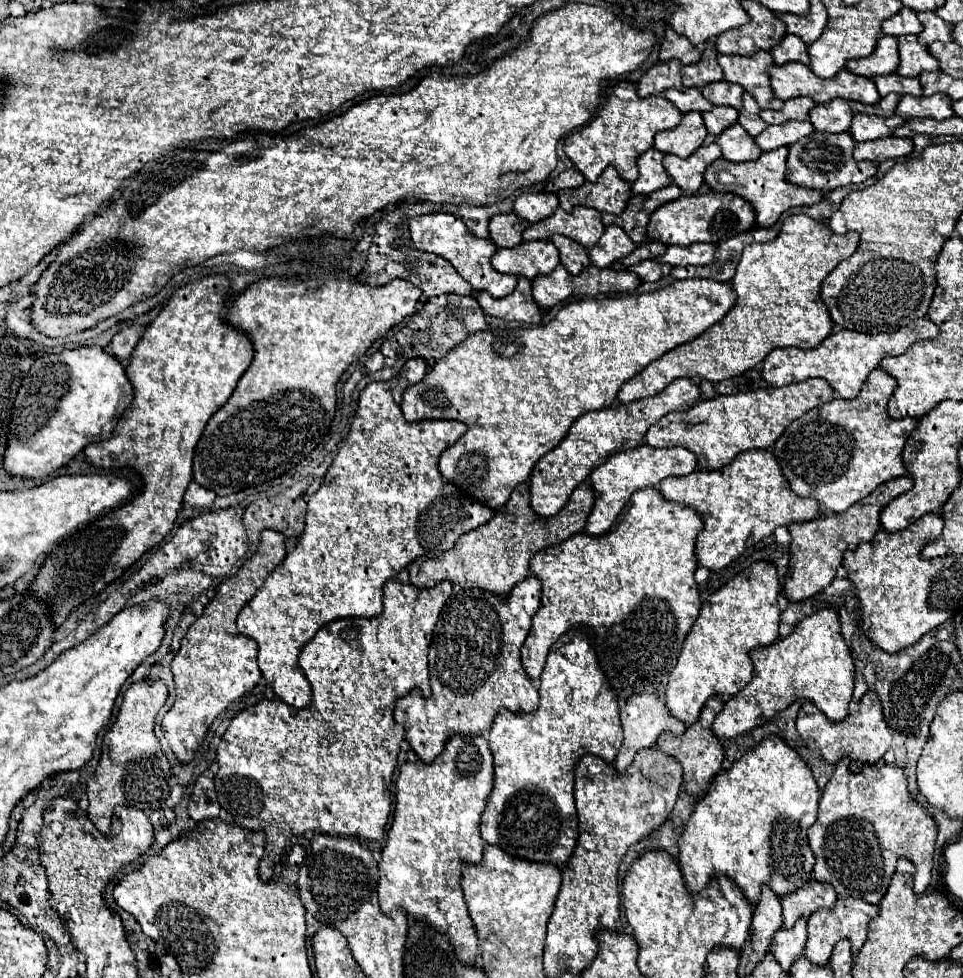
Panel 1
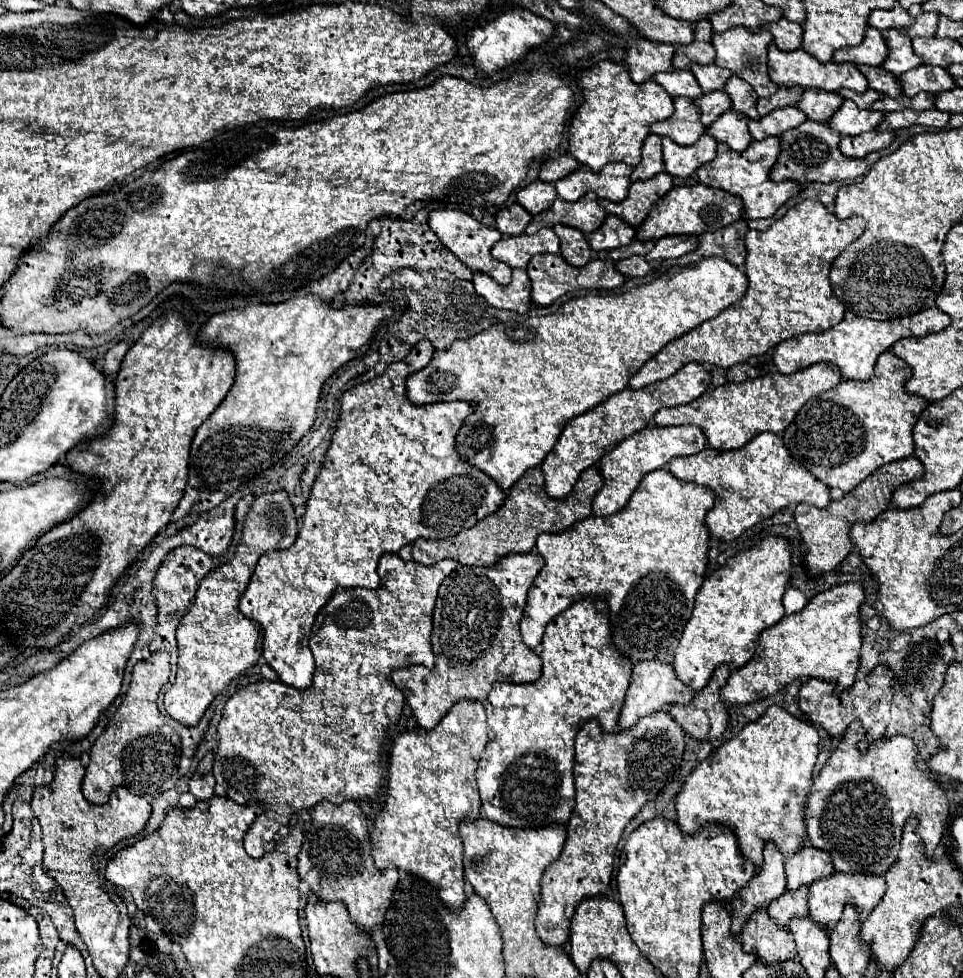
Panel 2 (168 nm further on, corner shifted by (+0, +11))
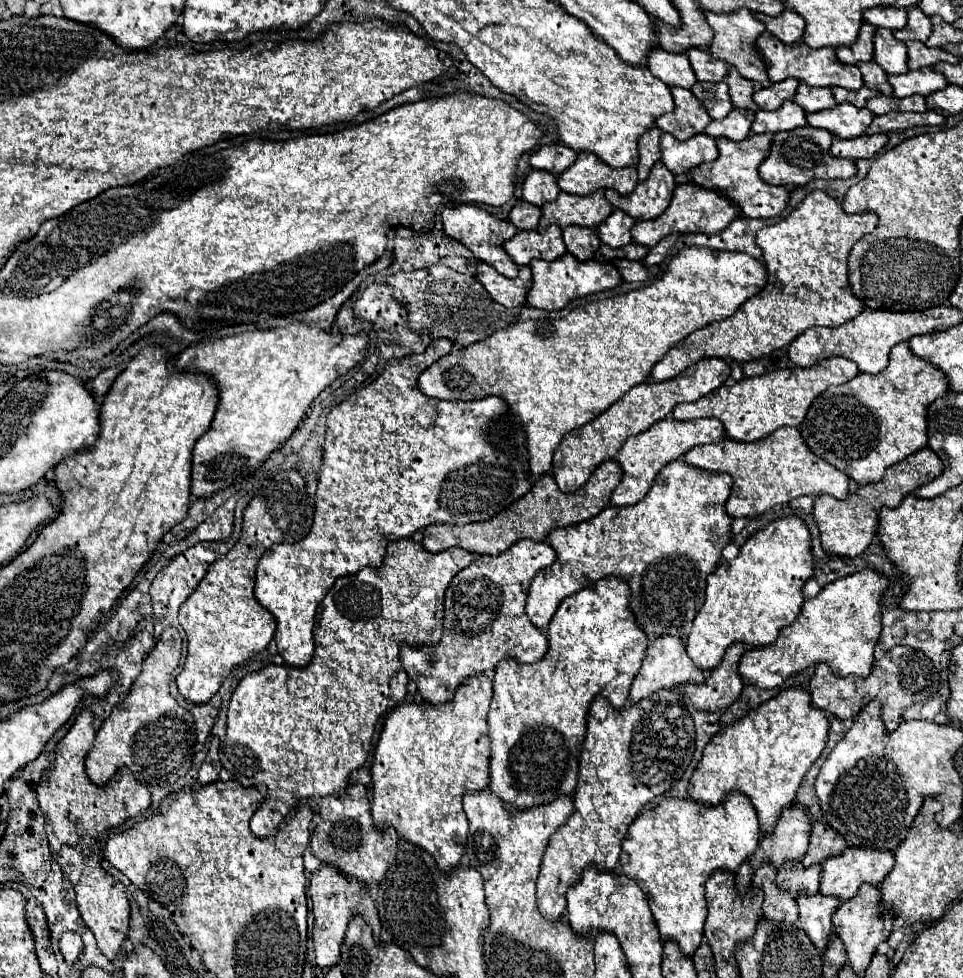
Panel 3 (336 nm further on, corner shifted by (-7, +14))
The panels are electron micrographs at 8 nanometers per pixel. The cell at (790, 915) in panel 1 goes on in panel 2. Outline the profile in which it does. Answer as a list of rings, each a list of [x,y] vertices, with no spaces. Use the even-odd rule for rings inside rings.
[[[803,845],[799,851],[787,857],[785,871],[787,871],[787,889],[793,891],[799,885],[811,885],[815,879],[829,877],[835,869],[829,853],[813,845]]]

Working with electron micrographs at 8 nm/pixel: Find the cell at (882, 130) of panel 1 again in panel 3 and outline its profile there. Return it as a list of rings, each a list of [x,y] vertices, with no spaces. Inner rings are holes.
[[[838,104],[836,108],[806,114],[808,124],[816,128],[824,128],[838,138],[858,138],[866,132],[874,114],[868,108],[856,108],[854,104]]]

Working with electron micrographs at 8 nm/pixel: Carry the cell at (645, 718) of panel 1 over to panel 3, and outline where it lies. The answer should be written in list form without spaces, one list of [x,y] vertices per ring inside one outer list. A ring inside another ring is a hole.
[[[660,636],[654,640],[654,644],[648,646],[646,656],[642,660],[642,668],[636,674],[632,688],[630,688],[630,704],[638,704],[640,700],[652,696],[656,690],[660,688],[676,688],[680,684],[700,684],[700,680],[704,680],[704,672],[692,664],[692,660],[686,654],[686,644],[676,638],[676,636]]]

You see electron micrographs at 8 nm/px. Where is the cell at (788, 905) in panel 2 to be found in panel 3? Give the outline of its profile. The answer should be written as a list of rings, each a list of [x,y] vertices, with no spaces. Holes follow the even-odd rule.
[[[794,864],[790,868],[780,868],[776,876],[776,884],[790,892],[792,898],[798,898],[802,894],[814,896],[818,894],[818,884],[820,884],[820,866],[814,864],[810,868],[804,868],[802,864]]]

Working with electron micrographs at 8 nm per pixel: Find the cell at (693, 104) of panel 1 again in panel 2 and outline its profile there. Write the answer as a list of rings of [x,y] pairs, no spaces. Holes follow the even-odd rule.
[[[683,69],[683,71],[667,71],[667,73],[657,73],[653,75],[653,79],[671,95],[671,97],[691,97],[695,99],[697,95],[701,95],[701,87],[697,83],[697,79],[693,77],[693,73],[689,69]]]

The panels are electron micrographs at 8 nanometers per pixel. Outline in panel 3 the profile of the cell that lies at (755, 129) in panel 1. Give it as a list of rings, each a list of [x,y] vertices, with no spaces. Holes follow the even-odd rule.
[[[730,68],[726,84],[730,86],[730,98],[732,98],[732,104],[736,108],[740,108],[740,110],[752,110],[752,112],[760,110],[758,104],[752,100],[752,94],[760,90],[758,82],[746,80],[746,78],[740,76],[740,72],[736,72],[736,68]]]

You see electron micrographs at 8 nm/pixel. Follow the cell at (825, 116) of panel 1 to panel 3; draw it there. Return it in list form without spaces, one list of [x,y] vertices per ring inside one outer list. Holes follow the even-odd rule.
[[[800,82],[800,86],[798,86],[794,102],[800,104],[808,114],[828,110],[828,108],[834,108],[838,104],[836,98],[832,96],[830,88],[814,88],[814,86],[808,86],[804,82]]]

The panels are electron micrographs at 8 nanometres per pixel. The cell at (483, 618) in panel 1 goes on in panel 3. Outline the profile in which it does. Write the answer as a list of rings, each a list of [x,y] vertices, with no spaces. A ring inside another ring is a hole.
[[[520,540],[504,554],[478,556],[468,568],[454,576],[446,588],[444,632],[440,644],[426,648],[400,646],[400,662],[426,702],[438,706],[452,700],[456,688],[474,674],[492,678],[496,664],[504,658],[534,664],[546,656],[546,636],[528,620],[524,606],[532,578],[554,560],[556,552],[552,546]]]

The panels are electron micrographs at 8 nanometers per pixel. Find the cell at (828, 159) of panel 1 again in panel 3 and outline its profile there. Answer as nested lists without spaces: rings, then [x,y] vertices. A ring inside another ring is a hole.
[[[812,126],[796,128],[792,132],[778,132],[774,136],[770,156],[760,164],[760,176],[774,186],[788,186],[788,184],[802,186],[814,178],[854,178],[858,172],[854,160],[832,156],[830,154],[832,140],[834,136],[830,132]]]

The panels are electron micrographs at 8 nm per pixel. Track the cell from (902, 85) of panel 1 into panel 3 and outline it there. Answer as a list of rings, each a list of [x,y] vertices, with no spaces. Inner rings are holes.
[[[862,62],[862,64],[856,64],[856,66],[862,72],[866,88],[872,88],[872,90],[878,90],[886,96],[892,96],[892,86],[888,84],[888,74],[884,72],[884,68],[878,68],[876,62]]]

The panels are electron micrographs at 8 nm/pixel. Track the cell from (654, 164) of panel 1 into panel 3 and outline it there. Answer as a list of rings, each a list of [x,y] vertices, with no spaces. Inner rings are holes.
[[[652,128],[648,130],[640,142],[638,142],[638,152],[640,152],[640,162],[638,162],[638,178],[644,180],[650,172],[650,168],[660,162],[660,128]]]

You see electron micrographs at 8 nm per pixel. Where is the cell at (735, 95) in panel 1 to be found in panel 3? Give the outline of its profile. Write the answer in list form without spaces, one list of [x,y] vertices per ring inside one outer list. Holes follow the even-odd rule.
[[[688,50],[688,60],[700,82],[722,82],[728,76],[728,64],[716,60],[708,50]]]

